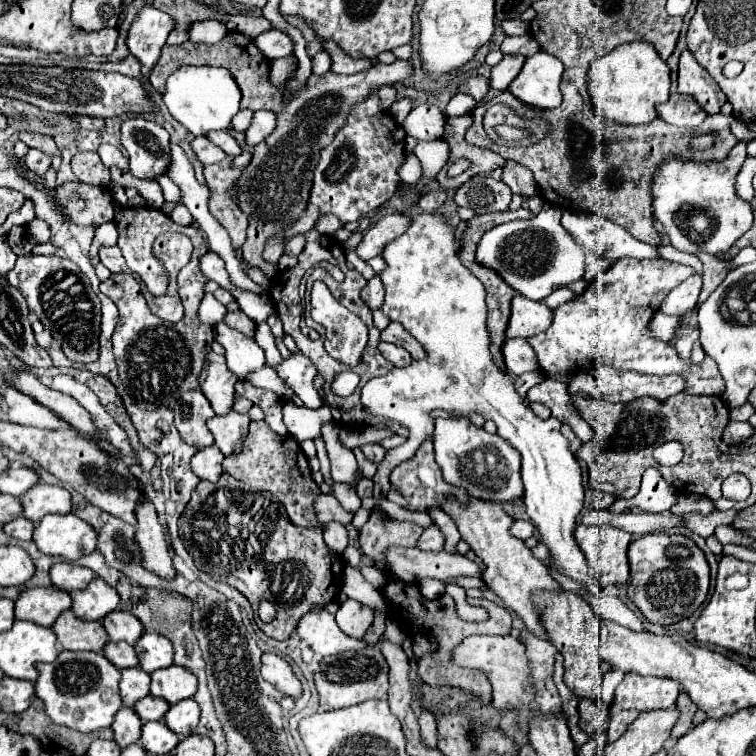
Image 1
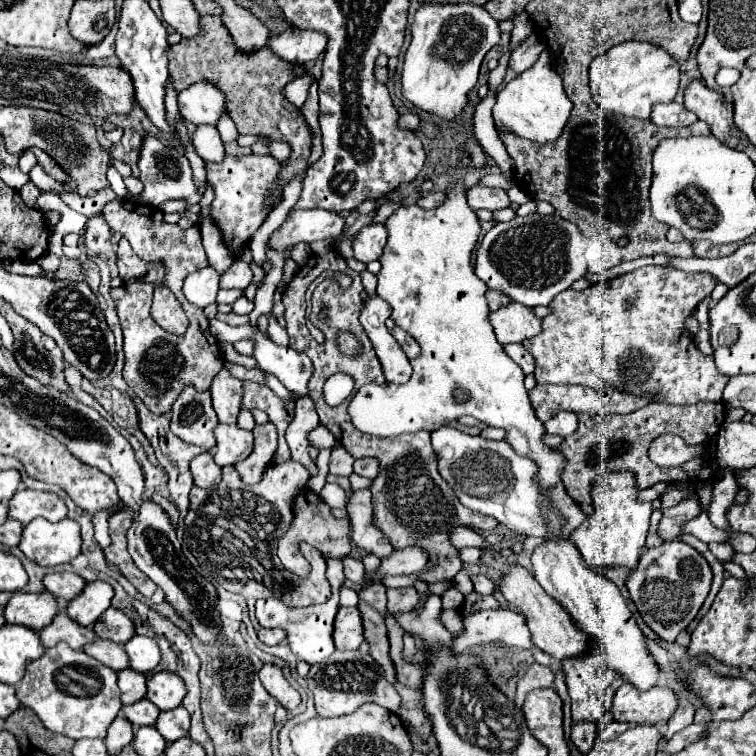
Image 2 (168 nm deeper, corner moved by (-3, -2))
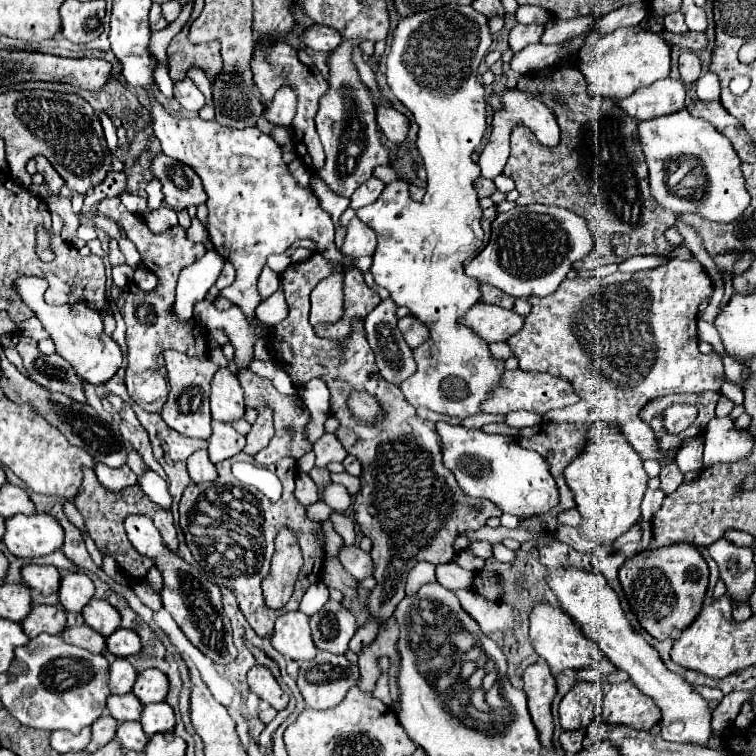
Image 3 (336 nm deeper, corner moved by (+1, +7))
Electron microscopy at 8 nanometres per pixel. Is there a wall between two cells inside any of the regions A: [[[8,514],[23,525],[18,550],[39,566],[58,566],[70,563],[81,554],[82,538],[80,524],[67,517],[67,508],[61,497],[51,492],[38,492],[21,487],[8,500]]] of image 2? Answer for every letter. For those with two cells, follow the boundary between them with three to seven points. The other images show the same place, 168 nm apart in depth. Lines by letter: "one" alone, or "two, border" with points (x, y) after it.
A: two, border (66, 517), (57, 521), (51, 521), (37, 516), (23, 525)

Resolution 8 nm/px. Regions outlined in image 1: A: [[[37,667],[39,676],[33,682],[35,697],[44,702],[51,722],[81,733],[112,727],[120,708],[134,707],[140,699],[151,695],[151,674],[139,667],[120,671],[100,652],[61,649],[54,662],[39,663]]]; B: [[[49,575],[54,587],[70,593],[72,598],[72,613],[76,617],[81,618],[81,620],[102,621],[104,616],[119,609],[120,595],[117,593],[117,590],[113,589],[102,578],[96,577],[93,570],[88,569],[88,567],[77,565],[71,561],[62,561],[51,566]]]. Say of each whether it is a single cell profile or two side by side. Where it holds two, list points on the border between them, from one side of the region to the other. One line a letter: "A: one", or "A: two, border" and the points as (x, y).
A: two, border (121, 671), (118, 689), (123, 705)
B: two, border (96, 577), (82, 588), (72, 589), (69, 592)

